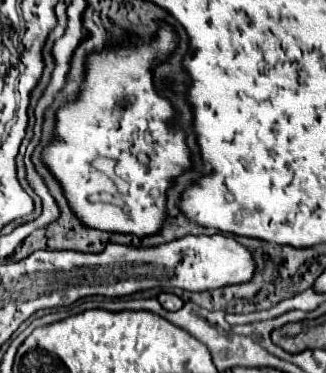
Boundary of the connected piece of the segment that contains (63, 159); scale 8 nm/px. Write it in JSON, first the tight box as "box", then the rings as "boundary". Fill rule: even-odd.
{"box":[43,26,191,236],"boundary":[[[161,26],[159,36],[151,44],[127,44],[89,58],[89,66],[85,70],[85,84],[81,86],[77,102],[65,104],[57,110],[57,140],[53,140],[43,150],[43,162],[61,182],[67,202],[73,208],[75,216],[93,228],[107,232],[133,232],[137,236],[159,232],[165,216],[165,190],[171,178],[179,176],[185,168],[191,166],[189,150],[185,146],[185,132],[181,128],[171,130],[167,126],[167,120],[173,118],[173,108],[165,98],[157,96],[157,92],[151,86],[151,66],[165,60],[173,50],[175,32],[169,26]],[[141,152],[149,156],[147,164],[139,162],[137,156]],[[99,156],[115,160],[117,176],[129,184],[127,194],[121,194],[107,174],[93,168],[93,160]]]}

